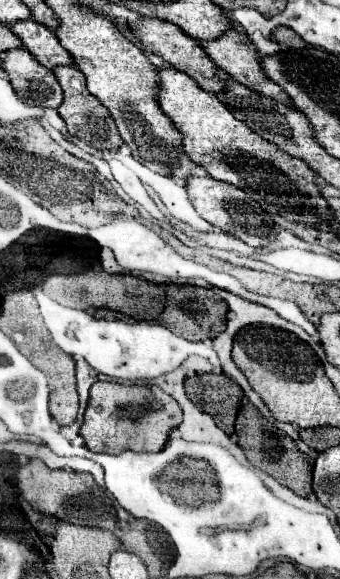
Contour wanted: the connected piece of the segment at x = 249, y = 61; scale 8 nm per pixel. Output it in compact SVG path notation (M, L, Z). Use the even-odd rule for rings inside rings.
M232 28L230 32L222 34L222 36L216 38L216 40L202 42L202 48L204 48L206 54L208 54L230 78L234 78L236 82L240 82L240 84L244 84L244 86L248 86L248 88L252 88L252 90L256 90L256 92L262 94L262 96L268 96L268 98L272 98L272 100L278 100L278 102L282 102L282 104L292 106L290 96L288 96L284 90L280 90L280 88L268 78L268 74L262 70L260 54L258 54L256 46L250 42L250 38L248 38L244 32L238 32L238 30Z

